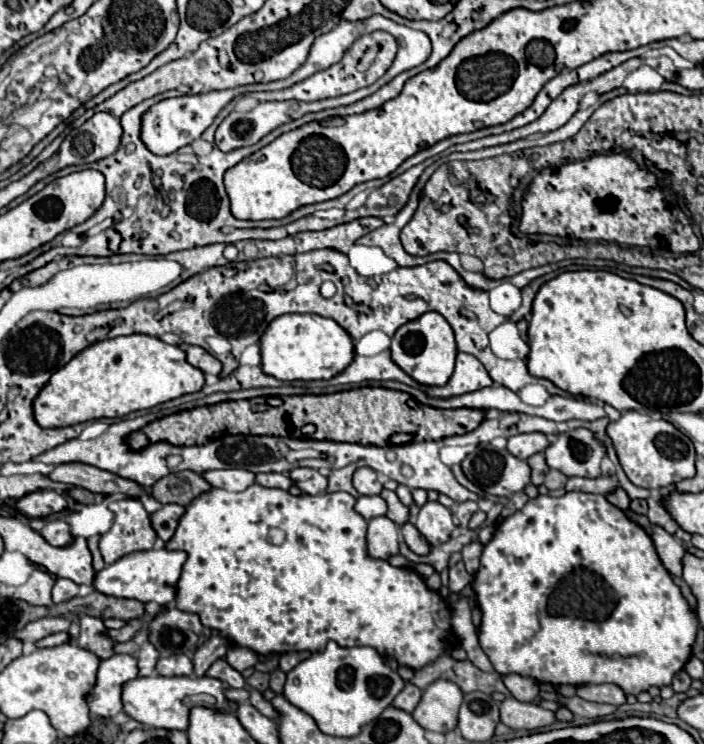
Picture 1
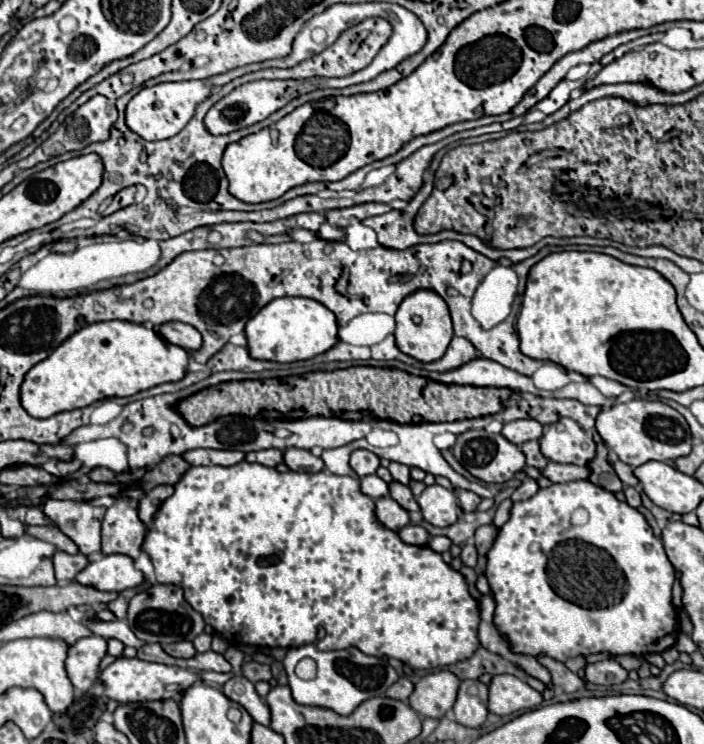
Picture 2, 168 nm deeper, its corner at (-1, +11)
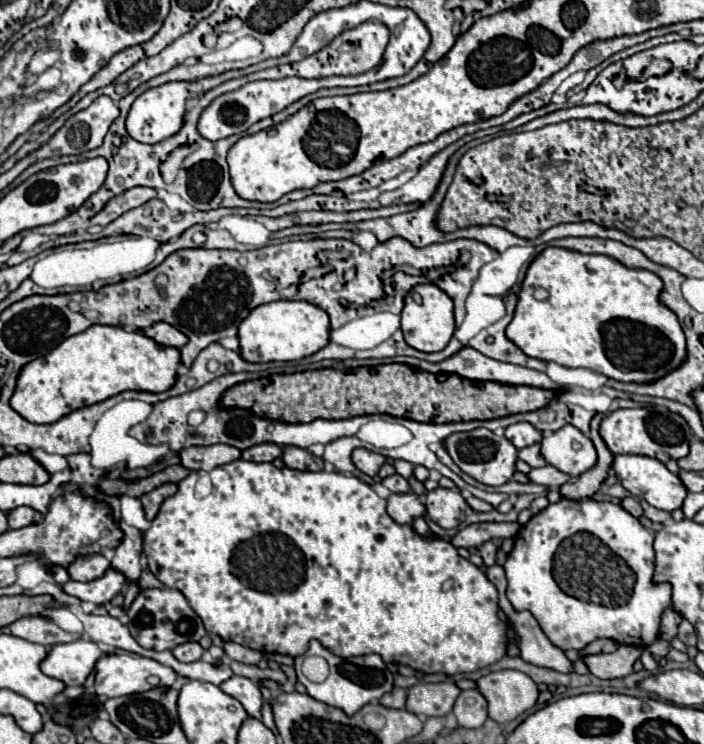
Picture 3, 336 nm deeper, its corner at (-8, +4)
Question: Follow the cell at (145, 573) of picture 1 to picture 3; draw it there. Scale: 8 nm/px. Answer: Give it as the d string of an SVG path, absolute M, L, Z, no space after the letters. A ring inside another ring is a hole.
M107 570L105 576L101 576L99 580L91 580L91 582L69 580L67 584L63 584L63 592L83 602L107 604L115 594L123 590L123 586L125 586L125 576L115 570Z

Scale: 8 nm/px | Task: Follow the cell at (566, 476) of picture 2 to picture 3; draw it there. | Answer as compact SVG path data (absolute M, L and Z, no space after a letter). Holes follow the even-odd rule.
M547 464L547 466L541 466L541 468L531 468L531 472L527 474L529 482L535 482L535 484L543 484L547 488L561 488L569 476L559 472L555 466Z

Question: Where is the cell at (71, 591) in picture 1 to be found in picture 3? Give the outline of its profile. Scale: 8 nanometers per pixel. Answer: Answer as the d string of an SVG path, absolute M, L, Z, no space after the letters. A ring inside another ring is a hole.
M95 554L95 556L87 556L87 558L79 556L67 570L69 570L71 580L91 582L91 580L103 576L109 568L111 568L111 562L105 556Z

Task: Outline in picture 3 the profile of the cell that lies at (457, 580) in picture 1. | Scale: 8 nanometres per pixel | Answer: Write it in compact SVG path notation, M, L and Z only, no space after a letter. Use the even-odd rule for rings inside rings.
M485 542L485 544L481 546L479 554L481 554L481 558L485 560L485 566L493 566L493 564L495 564L495 556L497 556L497 546L495 546L495 542Z

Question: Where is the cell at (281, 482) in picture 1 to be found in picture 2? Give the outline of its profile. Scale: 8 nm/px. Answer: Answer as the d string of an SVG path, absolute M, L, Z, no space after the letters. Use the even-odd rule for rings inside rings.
M264 449L264 451L256 451L256 453L248 453L246 461L276 467L276 465L280 465L284 461L284 457L282 457L282 451L278 451L278 449Z

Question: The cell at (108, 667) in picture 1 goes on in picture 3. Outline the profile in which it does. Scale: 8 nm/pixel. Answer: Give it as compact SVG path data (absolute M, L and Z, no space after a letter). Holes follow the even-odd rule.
M93 640L53 644L41 662L41 670L51 678L61 680L65 686L83 686L101 654L101 648Z

